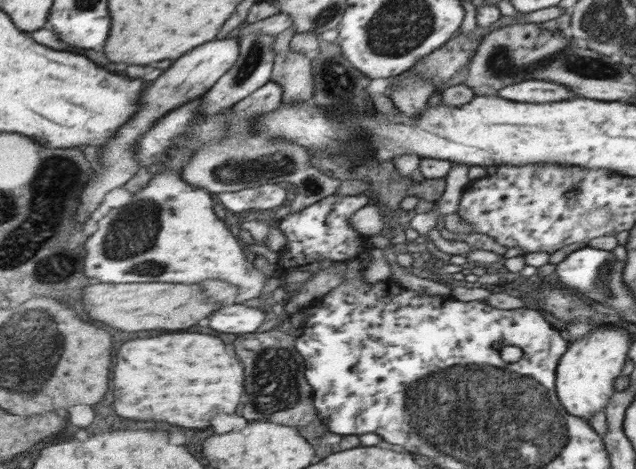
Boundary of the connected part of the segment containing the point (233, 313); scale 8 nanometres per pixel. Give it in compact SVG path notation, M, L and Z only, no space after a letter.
M229 305L211 313L209 327L223 333L253 333L267 317L267 313L260 308Z

